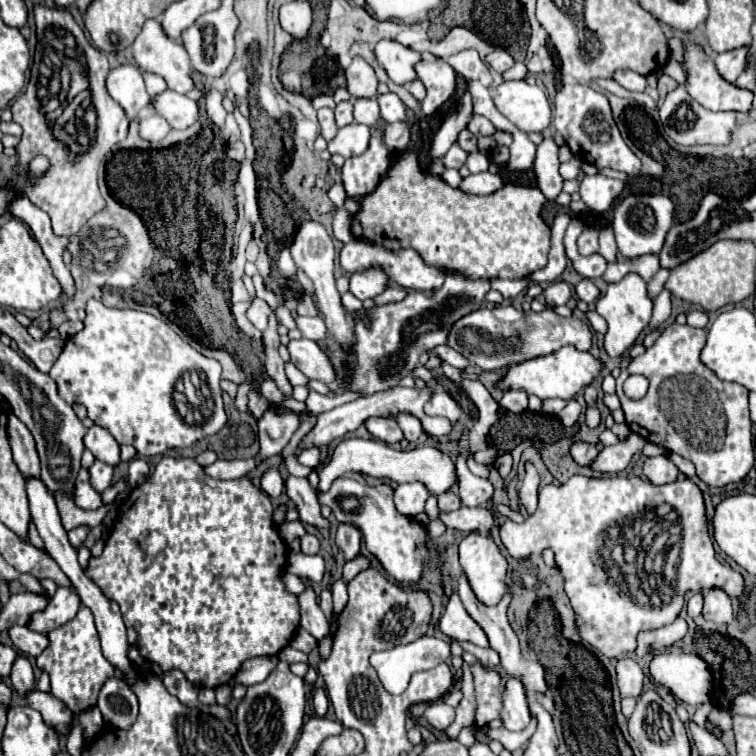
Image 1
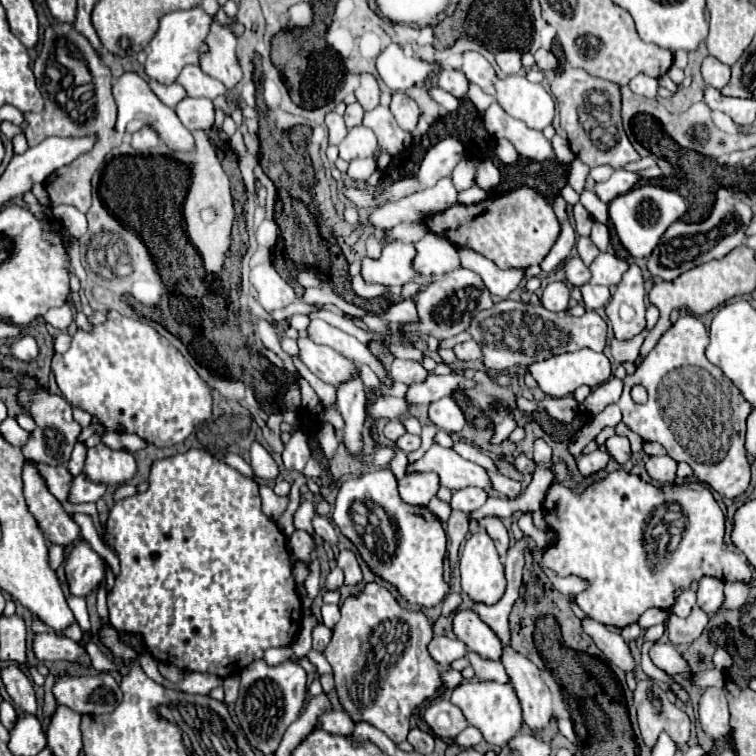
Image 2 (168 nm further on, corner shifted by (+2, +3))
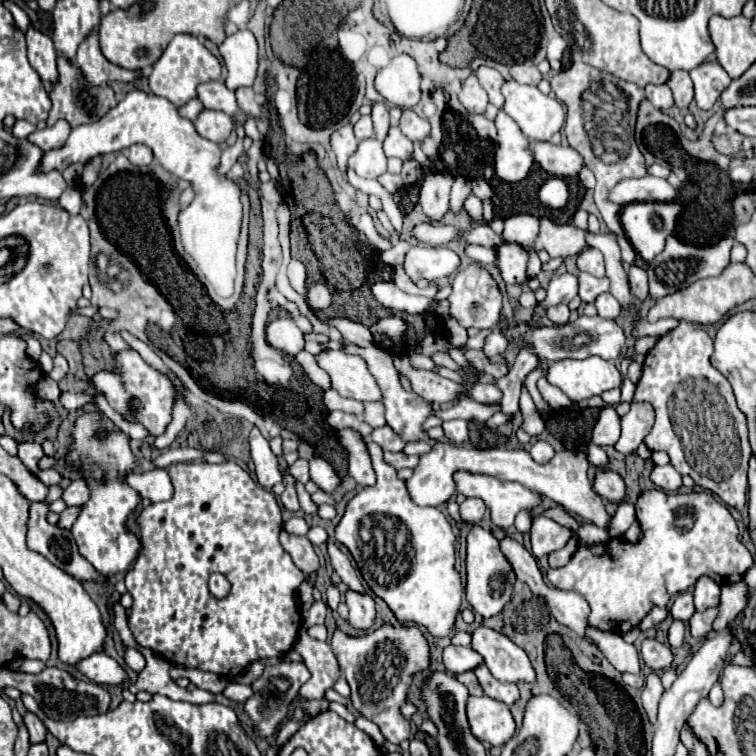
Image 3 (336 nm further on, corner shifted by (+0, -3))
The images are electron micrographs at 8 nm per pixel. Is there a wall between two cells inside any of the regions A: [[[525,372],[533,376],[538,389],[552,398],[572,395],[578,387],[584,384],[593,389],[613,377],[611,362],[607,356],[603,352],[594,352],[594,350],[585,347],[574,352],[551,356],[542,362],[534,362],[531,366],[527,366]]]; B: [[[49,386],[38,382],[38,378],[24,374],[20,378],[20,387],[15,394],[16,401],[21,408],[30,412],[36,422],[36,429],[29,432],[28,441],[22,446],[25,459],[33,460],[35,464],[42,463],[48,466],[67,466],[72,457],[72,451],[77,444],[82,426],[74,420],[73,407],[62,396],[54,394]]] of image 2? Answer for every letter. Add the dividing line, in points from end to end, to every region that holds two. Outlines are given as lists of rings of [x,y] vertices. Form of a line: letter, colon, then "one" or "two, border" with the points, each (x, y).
A: one
B: one

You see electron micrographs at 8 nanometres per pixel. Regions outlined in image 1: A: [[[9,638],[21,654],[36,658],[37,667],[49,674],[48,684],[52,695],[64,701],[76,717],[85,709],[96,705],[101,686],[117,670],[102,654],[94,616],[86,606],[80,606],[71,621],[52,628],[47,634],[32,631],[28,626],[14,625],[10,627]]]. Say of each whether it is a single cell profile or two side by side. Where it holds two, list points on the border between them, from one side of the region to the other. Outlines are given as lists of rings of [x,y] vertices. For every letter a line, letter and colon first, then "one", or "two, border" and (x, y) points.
A: two, border (47, 634), (49, 642), (36, 658)

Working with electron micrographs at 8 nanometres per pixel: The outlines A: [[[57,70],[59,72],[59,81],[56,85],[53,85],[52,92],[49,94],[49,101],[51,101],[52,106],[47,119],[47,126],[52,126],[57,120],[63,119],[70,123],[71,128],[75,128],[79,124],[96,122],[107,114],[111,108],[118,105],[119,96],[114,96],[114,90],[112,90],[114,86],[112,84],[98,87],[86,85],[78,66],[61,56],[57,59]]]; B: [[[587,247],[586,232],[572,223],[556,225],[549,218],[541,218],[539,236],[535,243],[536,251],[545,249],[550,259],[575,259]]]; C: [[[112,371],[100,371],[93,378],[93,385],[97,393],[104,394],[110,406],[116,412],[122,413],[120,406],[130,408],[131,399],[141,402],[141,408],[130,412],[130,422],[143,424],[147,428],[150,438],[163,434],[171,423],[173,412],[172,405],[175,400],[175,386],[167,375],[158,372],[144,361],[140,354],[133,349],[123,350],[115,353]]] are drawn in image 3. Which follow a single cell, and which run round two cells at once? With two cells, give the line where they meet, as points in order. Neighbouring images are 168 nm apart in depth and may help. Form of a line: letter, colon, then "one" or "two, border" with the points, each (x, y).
A: one
B: one
C: one

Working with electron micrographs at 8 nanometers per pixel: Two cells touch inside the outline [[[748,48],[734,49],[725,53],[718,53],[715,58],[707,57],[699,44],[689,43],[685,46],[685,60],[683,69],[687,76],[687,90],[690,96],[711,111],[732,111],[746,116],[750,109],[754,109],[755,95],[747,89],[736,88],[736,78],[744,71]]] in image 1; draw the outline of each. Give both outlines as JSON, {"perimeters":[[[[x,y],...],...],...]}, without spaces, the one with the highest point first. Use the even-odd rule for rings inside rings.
{"perimeters":[[[[689,43],[685,46],[685,60],[683,69],[687,76],[687,90],[690,96],[711,111],[732,111],[738,115],[746,116],[750,109],[754,109],[753,99],[755,95],[747,89],[736,88],[736,84],[728,83],[717,73],[713,58],[707,57],[699,44]]],[[[748,48],[734,49],[725,53],[718,53],[713,58],[717,73],[728,81],[735,84],[736,78],[744,71]]]]}

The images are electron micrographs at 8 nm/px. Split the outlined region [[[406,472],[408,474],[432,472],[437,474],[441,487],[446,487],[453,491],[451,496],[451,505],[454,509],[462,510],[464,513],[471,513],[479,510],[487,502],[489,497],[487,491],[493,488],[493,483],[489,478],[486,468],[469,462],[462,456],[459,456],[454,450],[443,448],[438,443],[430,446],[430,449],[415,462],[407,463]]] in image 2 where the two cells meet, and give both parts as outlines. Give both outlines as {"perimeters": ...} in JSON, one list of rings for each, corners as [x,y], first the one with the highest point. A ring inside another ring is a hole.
{"perimeters":[[[[438,443],[432,444],[420,460],[407,463],[406,472],[437,474],[440,486],[450,491],[469,487],[483,488],[487,491],[493,488],[486,468],[469,462],[454,450],[443,448]]],[[[462,488],[453,491],[450,507],[462,510],[464,513],[471,513],[479,510],[487,502],[488,497],[487,490],[483,490],[483,488]]]]}

